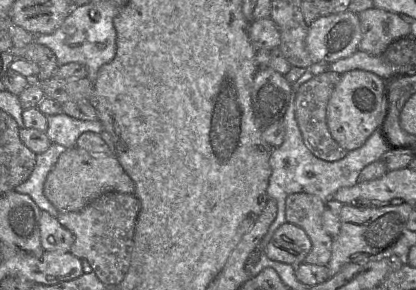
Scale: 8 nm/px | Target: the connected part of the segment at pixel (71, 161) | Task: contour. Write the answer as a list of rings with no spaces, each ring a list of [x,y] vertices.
[[[77,146],[67,148],[59,156],[43,187],[44,196],[58,212],[80,211],[106,192],[134,194],[135,184],[114,155],[94,155]]]

